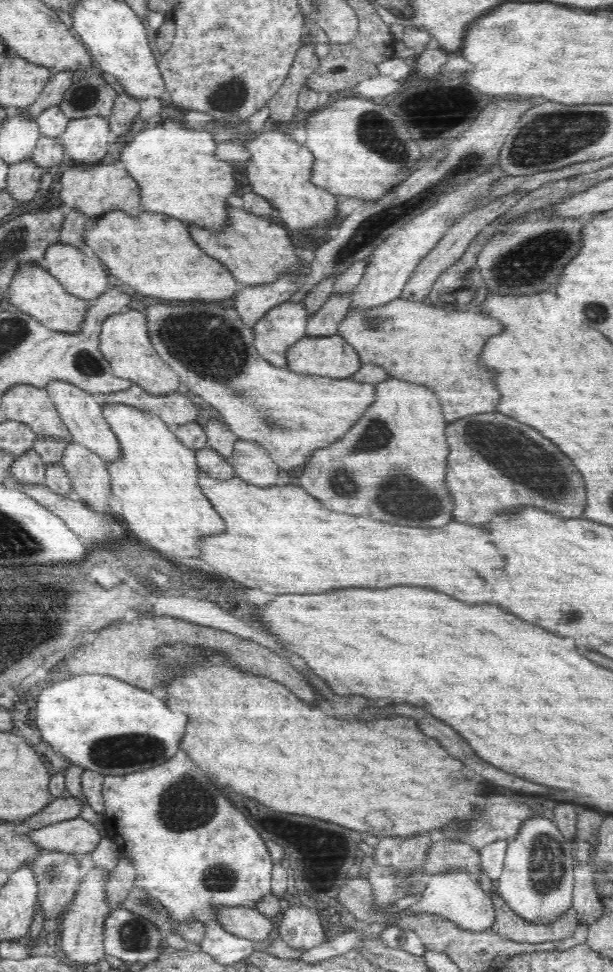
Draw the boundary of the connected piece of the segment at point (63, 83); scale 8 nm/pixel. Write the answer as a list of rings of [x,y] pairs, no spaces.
[[[72,70],[54,72],[46,86],[42,89],[42,92],[40,92],[38,100],[34,104],[27,106],[26,109],[22,109],[22,115],[37,118],[43,110],[59,105],[64,94],[66,94],[66,91],[73,83],[72,78],[74,78],[74,71]]]

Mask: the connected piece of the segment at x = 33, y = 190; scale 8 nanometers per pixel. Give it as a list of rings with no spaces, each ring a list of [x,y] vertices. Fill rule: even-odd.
[[[31,159],[9,164],[7,192],[18,204],[30,202],[38,197],[40,180],[44,174],[45,170],[39,168]]]

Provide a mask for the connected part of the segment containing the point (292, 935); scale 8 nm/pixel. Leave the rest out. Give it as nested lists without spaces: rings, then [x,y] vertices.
[[[284,904],[278,926],[279,938],[302,952],[326,941],[324,926],[317,911],[308,906],[289,908]]]

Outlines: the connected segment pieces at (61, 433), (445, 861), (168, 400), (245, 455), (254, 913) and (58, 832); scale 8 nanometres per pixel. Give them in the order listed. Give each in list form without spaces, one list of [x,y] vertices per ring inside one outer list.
[[[12,385],[2,395],[1,408],[6,419],[26,424],[36,436],[73,441],[45,388]]]
[[[435,841],[429,844],[423,868],[430,875],[452,869],[464,869],[479,882],[482,871],[479,851],[465,842]]]
[[[133,383],[126,390],[99,396],[101,405],[106,403],[128,404],[142,411],[152,413],[162,420],[170,430],[180,424],[199,422],[198,411],[189,397],[178,392],[167,395],[154,395],[146,392],[140,385]]]
[[[238,439],[231,454],[235,476],[259,487],[276,485],[279,466],[270,459],[264,447],[252,441]]]
[[[222,907],[218,908],[215,919],[224,930],[252,942],[267,940],[274,924],[270,917],[264,916],[255,908]]]
[[[79,816],[30,831],[29,839],[42,851],[58,851],[77,856],[92,852],[101,841],[100,830]]]

